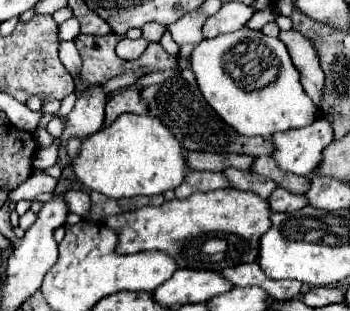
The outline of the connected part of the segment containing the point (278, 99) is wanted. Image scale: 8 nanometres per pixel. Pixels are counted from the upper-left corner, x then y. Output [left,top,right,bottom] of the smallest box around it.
[189,26,317,138]

